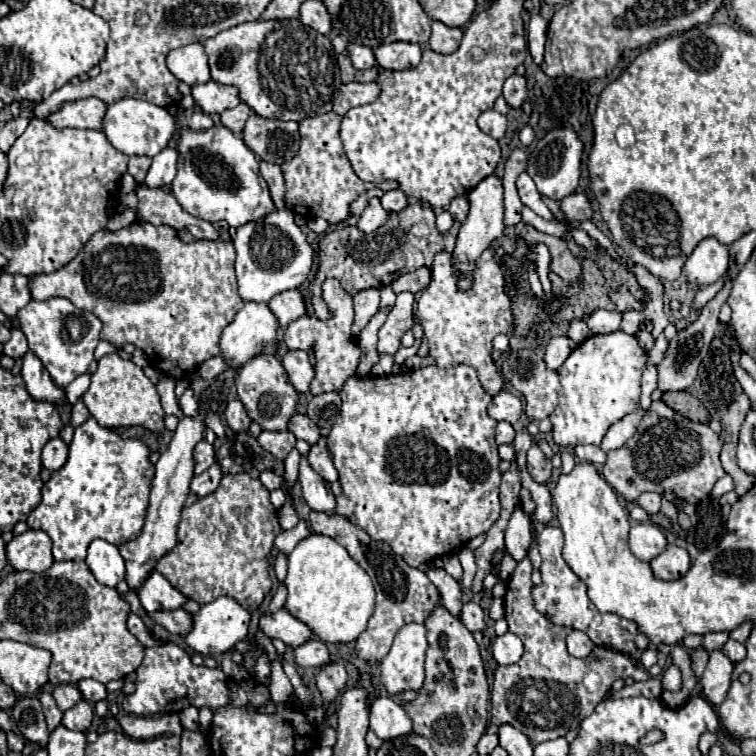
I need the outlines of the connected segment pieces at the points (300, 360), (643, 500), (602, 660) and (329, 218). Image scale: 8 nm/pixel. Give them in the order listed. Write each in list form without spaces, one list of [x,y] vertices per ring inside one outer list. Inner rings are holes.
[[[290,350],[282,358],[282,364],[284,364],[288,378],[294,384],[294,388],[300,394],[310,394],[310,382],[314,380],[314,366],[312,366],[308,354],[302,350],[298,350],[298,352]]]
[[[644,492],[640,498],[638,498],[638,504],[648,512],[648,514],[658,514],[660,512],[660,494],[656,492]]]
[[[526,558],[516,566],[506,586],[504,610],[508,630],[522,640],[524,654],[516,664],[496,668],[492,682],[490,712],[494,724],[514,724],[536,746],[540,742],[566,736],[566,732],[580,726],[580,722],[596,708],[596,704],[606,698],[616,678],[634,678],[638,682],[648,680],[650,674],[646,676],[642,670],[638,670],[624,652],[604,646],[596,646],[588,658],[570,656],[566,650],[568,630],[564,626],[556,626],[548,616],[540,614],[534,606],[530,574],[532,564]],[[590,672],[596,672],[600,676],[600,684],[596,690],[590,690],[584,684],[584,676]]]
[[[350,82],[340,86],[340,94],[334,100],[334,106],[330,112],[314,118],[306,118],[300,122],[300,150],[298,154],[282,166],[284,182],[286,182],[286,204],[292,212],[304,216],[304,218],[324,218],[328,224],[340,224],[350,218],[350,204],[366,190],[370,188],[382,188],[382,190],[394,190],[398,188],[396,182],[378,182],[378,184],[366,184],[358,180],[354,170],[350,168],[350,162],[346,160],[344,146],[340,140],[340,124],[344,114],[360,104],[374,102],[380,96],[378,82],[360,84]]]

